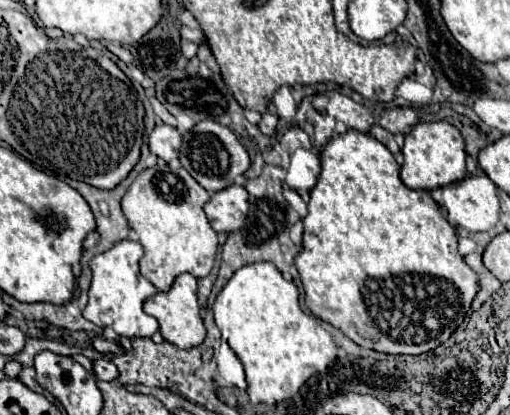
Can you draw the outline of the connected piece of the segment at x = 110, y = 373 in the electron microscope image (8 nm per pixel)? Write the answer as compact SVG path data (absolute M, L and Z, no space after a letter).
M93 359L93 373L97 379L101 381L115 381L117 379L117 369L113 365L113 361L109 359Z

